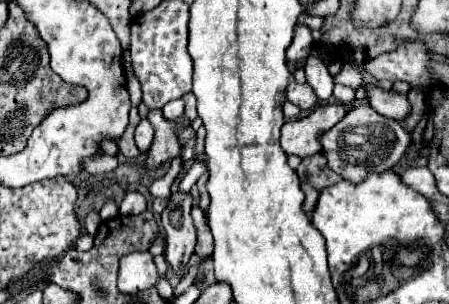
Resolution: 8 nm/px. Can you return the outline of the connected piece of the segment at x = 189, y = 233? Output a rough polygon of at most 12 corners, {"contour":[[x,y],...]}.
{"contour":[[174,192],[162,214],[164,256],[174,274],[196,246],[190,194]]}

